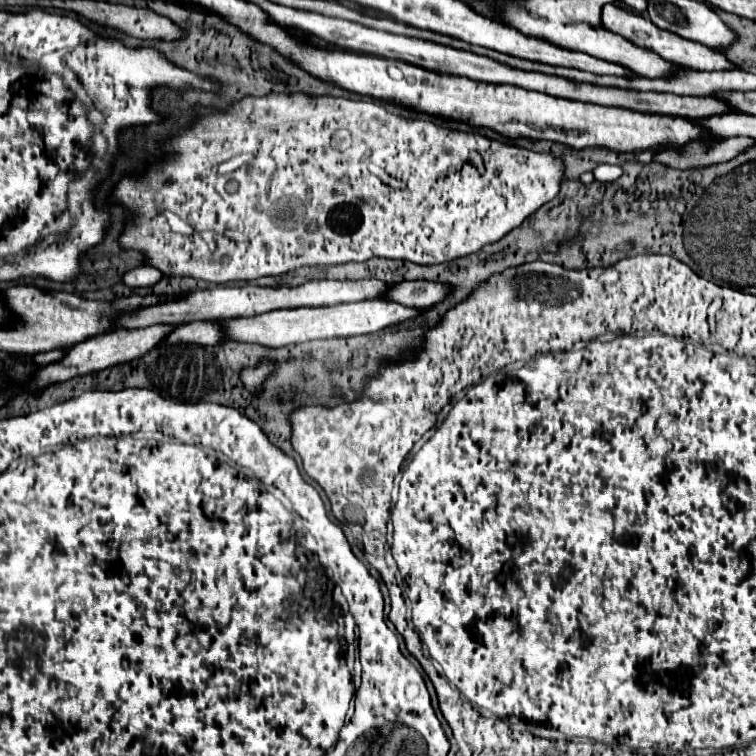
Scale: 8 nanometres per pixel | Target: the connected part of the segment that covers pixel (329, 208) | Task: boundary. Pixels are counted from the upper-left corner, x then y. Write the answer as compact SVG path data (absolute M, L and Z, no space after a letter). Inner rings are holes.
M303 93L295 95L269 95L269 97L245 97L243 101L235 103L227 113L215 111L215 109L199 109L199 119L195 125L187 131L181 131L173 141L165 143L165 151L169 157L163 163L153 165L143 179L125 177L117 189L115 199L127 205L127 209L135 211L133 223L125 223L125 231L119 237L119 243L125 249L137 249L143 251L147 257L147 265L157 267L165 277L197 277L211 283L229 283L229 281L253 281L267 275L281 275L291 269L299 269L305 265L341 265L349 261L367 261L371 257L387 257L387 259L405 259L421 265L433 265L443 263L447 259L457 259L469 253L479 251L487 243L499 241L503 235L507 235L511 229L519 227L527 215L537 211L543 203L551 201L559 193L559 183L563 179L563 163L555 159L551 153L533 153L527 149L519 149L509 143L491 141L481 135L469 135L461 131L451 131L437 127L435 123L415 123L401 119L387 111L381 103L355 103L349 99L337 99L337 97L307 97ZM337 129L349 129L353 137L353 145L347 151L331 149L331 135ZM471 153L479 153L483 159L481 171L475 169L467 159L473 159ZM249 155L249 161L241 165L237 171L231 173L231 179L225 179L225 175L219 175L219 165L239 157ZM369 165L377 165L377 175L371 173ZM165 211L175 213L179 219L183 219L191 227L191 235L179 235L171 229ZM205 233L213 235L213 249L205 241Z

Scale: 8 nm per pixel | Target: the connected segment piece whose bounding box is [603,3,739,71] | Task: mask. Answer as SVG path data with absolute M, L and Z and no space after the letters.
M607 3L603 7L603 25L609 29L609 31L617 31L619 35L623 35L625 39L633 39L633 43L639 43L641 47L651 47L651 51L683 65L683 67L691 67L695 71L725 71L725 69L739 69L737 65L733 65L723 53L703 45L703 43L695 43L695 41L689 41L689 39L683 39L671 31L663 31L659 29L655 23L651 23L649 19L637 15L637 13L631 13L631 11L623 11L611 3Z

